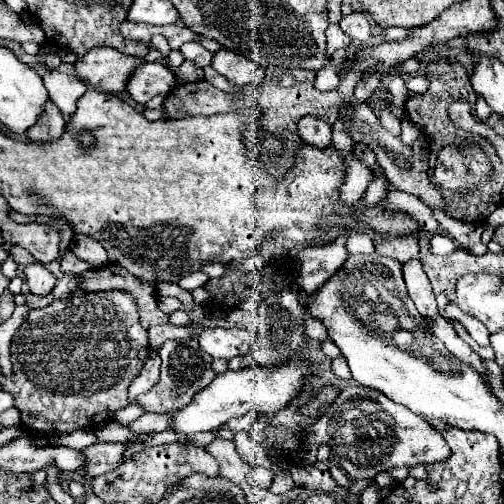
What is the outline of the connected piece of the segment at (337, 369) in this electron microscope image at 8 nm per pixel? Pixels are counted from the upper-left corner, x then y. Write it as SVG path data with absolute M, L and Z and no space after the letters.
M338 356L338 358L332 362L332 372L334 372L334 374L336 374L336 378L340 378L340 380L352 379L347 362L342 358L342 356Z

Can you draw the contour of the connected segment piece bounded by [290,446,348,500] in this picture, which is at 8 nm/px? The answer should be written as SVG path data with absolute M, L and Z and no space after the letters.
M318 446L318 464L316 466L292 466L290 474L298 486L304 486L308 490L320 490L320 492L336 492L348 500L348 490L340 488L330 478L326 446Z

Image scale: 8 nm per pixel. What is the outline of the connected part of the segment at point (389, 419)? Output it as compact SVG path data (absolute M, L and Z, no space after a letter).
M360 384L346 386L326 414L306 428L304 440L308 448L326 444L330 448L330 460L342 466L352 480L374 480L374 472L386 472L392 466L434 464L450 456L450 448L440 432L426 424L424 418L388 400L382 392L360 388Z

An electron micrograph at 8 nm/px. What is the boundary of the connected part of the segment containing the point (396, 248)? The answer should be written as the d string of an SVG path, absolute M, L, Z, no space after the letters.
M408 236L408 238L380 238L380 240L374 240L374 248L376 248L376 254L380 256L388 256L388 258L394 258L398 262L408 262L412 258L418 256L418 238L416 236Z

